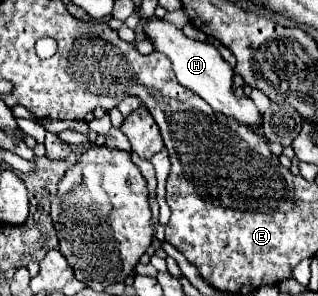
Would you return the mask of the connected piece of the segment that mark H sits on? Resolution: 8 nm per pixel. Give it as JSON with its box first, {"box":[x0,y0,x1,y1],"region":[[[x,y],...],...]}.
{"box":[144,16,264,130],"region":[[[156,16],[150,18],[150,22],[144,26],[144,32],[154,42],[156,50],[160,50],[162,54],[166,54],[170,58],[174,74],[176,74],[176,78],[178,78],[178,82],[182,86],[186,86],[188,90],[192,90],[194,94],[198,94],[214,110],[218,110],[218,112],[222,112],[222,114],[226,114],[230,118],[236,118],[240,124],[250,126],[254,130],[262,128],[264,116],[258,112],[258,108],[252,102],[252,98],[248,98],[246,94],[240,96],[238,92],[234,92],[234,82],[232,82],[234,80],[234,68],[228,62],[222,60],[222,56],[216,50],[216,46],[212,46],[208,42],[192,40],[192,38],[184,36],[172,24],[166,24],[160,18],[156,18]]]}

